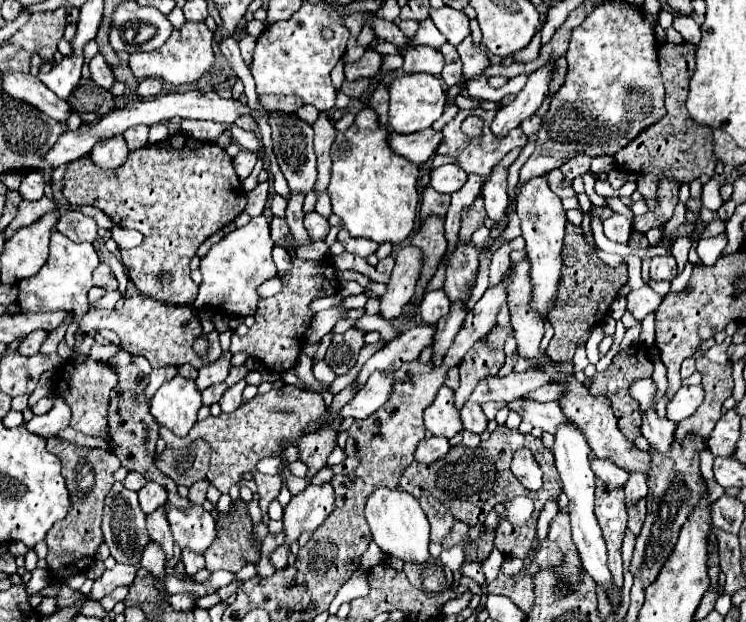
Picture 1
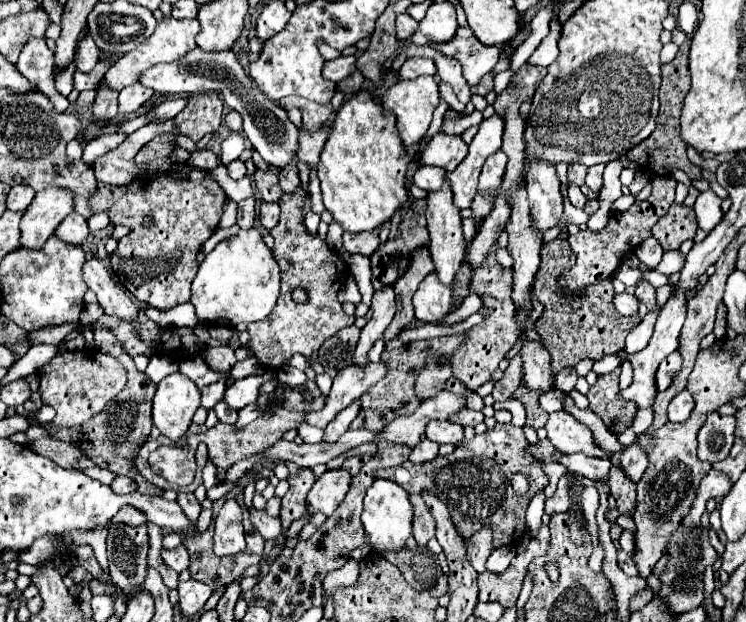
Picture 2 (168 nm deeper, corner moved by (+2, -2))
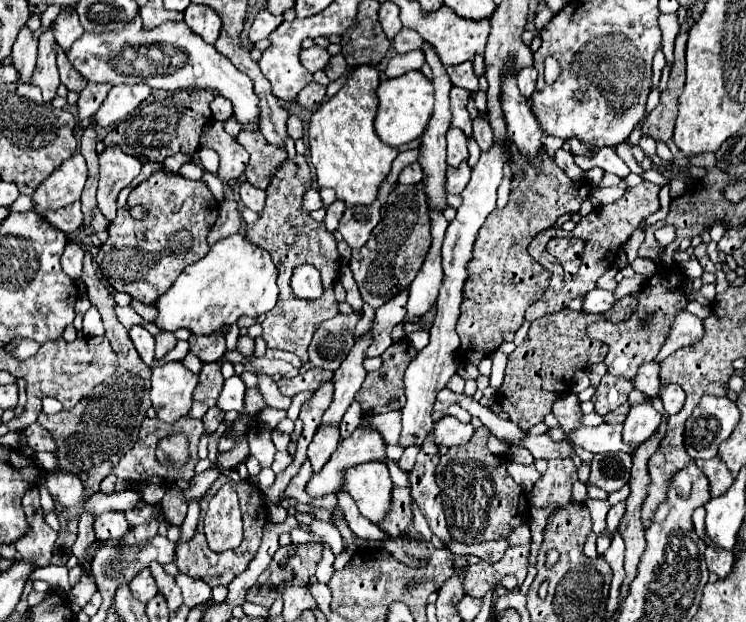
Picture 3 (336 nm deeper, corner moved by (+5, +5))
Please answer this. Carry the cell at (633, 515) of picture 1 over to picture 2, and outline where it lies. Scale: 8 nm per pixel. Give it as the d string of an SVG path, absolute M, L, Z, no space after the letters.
M611 464L607 484L609 484L611 496L617 502L617 510L621 514L627 514L629 516L635 510L635 504L637 504L637 500L635 500L635 496L637 496L635 482L629 476L625 476L625 472L621 470L619 464Z

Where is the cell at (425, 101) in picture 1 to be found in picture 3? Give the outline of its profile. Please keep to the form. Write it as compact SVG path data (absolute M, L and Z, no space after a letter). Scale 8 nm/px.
M408 71L406 75L394 77L394 79L384 79L376 91L380 99L378 115L374 121L378 137L392 147L406 145L414 141L426 127L432 109L434 109L434 89L432 83L424 77L422 71Z

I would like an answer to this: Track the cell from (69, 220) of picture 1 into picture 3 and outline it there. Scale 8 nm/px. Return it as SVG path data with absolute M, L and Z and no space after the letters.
M72 203L70 207L62 207L62 211L50 211L44 217L54 227L64 231L66 235L74 235L82 227L82 219L84 219L84 215L80 211L80 203Z

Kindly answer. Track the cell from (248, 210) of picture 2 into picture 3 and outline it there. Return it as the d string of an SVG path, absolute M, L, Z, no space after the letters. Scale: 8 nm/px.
M224 201L220 205L220 217L216 221L216 225L212 227L210 235L208 235L208 245L216 243L222 237L228 237L232 233L240 231L240 223L242 223L242 215L238 211L238 203L236 201Z

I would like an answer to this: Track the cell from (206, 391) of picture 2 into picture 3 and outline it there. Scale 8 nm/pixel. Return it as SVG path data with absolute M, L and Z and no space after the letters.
M204 363L202 371L200 371L198 387L194 389L194 401L214 407L220 397L222 383L224 383L224 377L220 373L220 365L218 363Z

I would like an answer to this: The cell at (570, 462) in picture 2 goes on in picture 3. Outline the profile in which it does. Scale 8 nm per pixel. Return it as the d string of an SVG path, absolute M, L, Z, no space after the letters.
M526 435L524 445L534 459L566 459L574 455L574 445L570 441L552 441L548 435Z

